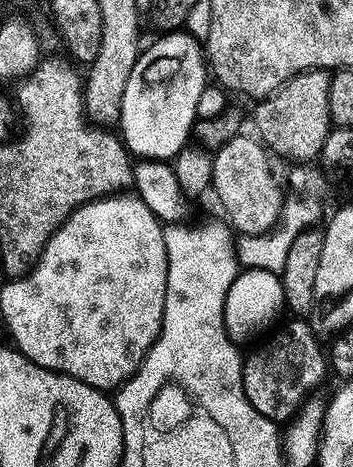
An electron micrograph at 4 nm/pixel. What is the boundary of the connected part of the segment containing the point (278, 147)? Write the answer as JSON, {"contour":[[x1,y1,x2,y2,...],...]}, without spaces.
{"contour":[[313,68,285,82,271,96,264,96,255,108,255,128,258,139,276,157,289,156,293,162,307,162,320,155,325,138,332,130,329,110,331,76,324,69]]}

